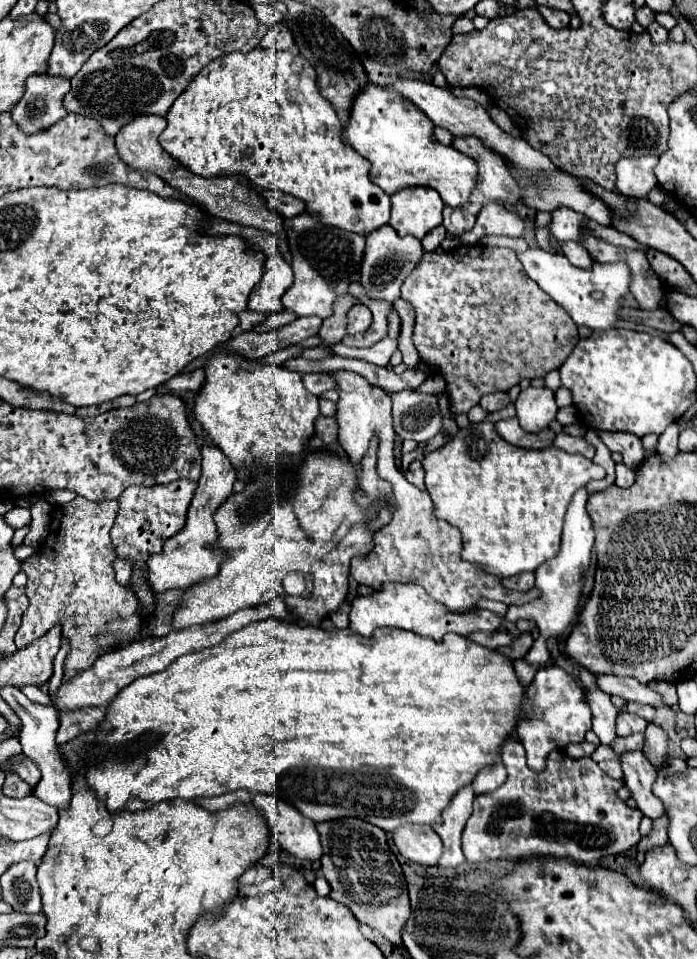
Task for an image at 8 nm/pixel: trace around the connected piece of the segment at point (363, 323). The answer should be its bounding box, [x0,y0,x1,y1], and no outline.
[347,304,371,336]

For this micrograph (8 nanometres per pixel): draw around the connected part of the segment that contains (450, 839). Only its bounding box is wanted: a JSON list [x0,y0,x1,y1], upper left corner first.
[433,786,475,868]

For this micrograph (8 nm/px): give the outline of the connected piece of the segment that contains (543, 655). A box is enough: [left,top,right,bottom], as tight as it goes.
[507,488,595,668]

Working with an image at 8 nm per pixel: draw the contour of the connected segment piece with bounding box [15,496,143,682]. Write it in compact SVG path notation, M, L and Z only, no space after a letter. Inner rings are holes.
M77 496L73 502L59 506L53 512L53 520L49 526L49 536L45 538L41 550L37 556L27 558L21 566L21 570L27 574L27 596L29 596L29 608L23 614L23 624L15 634L15 644L19 650L33 644L37 638L45 636L55 624L61 626L63 638L69 642L69 654L63 664L63 682L73 680L77 674L89 670L95 662L95 658L101 656L99 640L103 636L113 636L119 642L133 642L137 636L141 636L141 616L137 598L129 588L123 588L115 580L115 572L111 568L111 562L117 558L111 546L109 530L113 526L117 514L117 502L91 502L87 498Z

